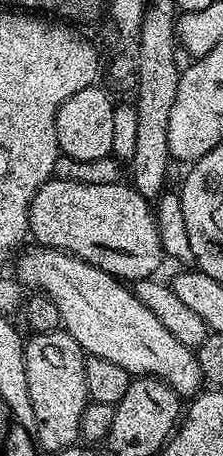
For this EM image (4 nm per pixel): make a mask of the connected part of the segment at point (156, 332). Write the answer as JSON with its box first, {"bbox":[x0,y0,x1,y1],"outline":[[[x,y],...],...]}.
{"bbox":[17,245,205,399],"outline":[[[38,245],[29,247],[20,250],[17,255],[19,283],[24,288],[34,289],[51,298],[53,305],[57,305],[57,313],[61,313],[62,326],[81,345],[84,354],[102,357],[105,361],[121,365],[123,369],[135,377],[149,374],[164,380],[183,399],[192,398],[200,392],[205,380],[200,369],[198,354],[173,336],[167,327],[159,321],[157,315],[138,299],[130,286],[116,279],[115,276],[105,273],[99,267],[81,261],[76,255],[70,255],[68,251],[58,251],[56,247],[40,247]]]}

